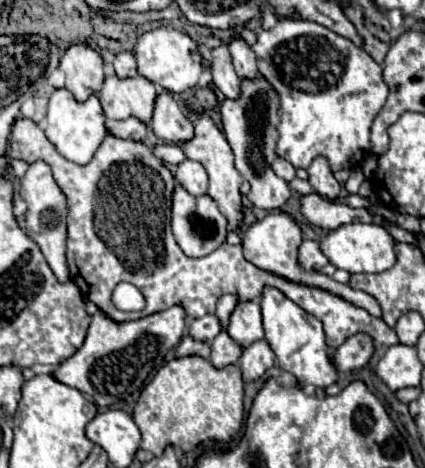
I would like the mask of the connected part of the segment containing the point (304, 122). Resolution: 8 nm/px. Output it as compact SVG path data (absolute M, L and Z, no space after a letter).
M282 18L278 20L278 24L270 30L262 30L258 34L258 40L250 46L258 58L258 72L272 84L272 88L280 94L280 110L278 110L278 116L280 116L280 124L276 126L278 130L278 144L276 144L276 154L282 156L284 160L288 160L294 168L308 168L312 164L312 160L316 156L324 156L332 168L332 172L336 170L356 170L362 166L362 162L370 156L370 126L372 126L372 120L376 118L376 114L382 110L382 106L386 104L386 98L388 98L388 86L386 82L382 80L382 68L380 64L376 64L362 48L354 46L348 38L328 30L326 26L320 26L316 22L306 22L306 20L294 20L294 18Z

